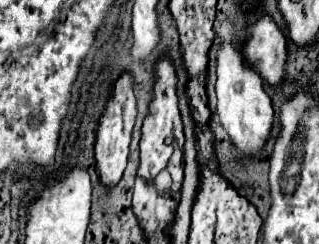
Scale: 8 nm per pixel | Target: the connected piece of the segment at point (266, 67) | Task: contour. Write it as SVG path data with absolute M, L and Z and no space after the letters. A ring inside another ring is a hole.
M261 16L257 22L251 24L243 50L249 64L255 60L261 62L257 72L263 80L267 80L271 86L283 82L287 62L287 40L269 16Z

